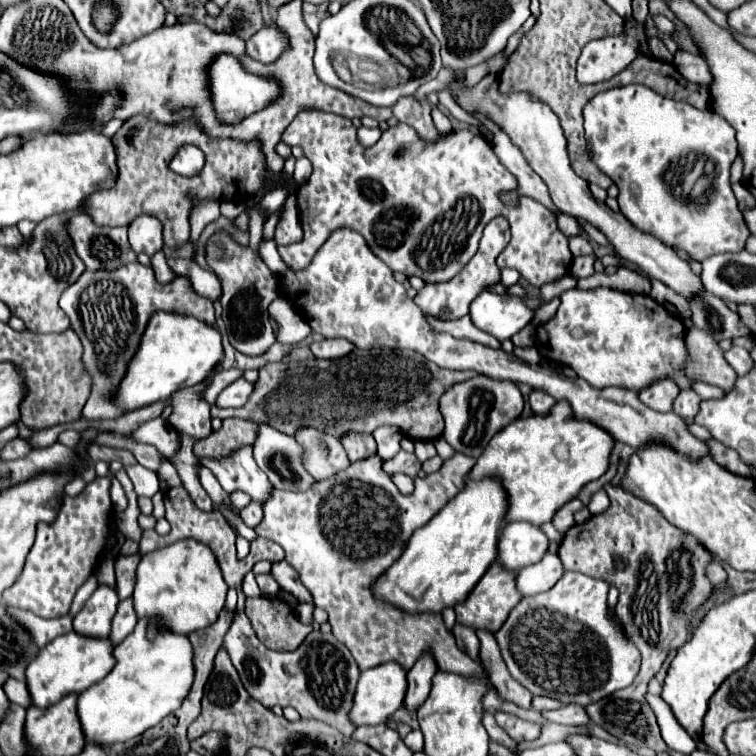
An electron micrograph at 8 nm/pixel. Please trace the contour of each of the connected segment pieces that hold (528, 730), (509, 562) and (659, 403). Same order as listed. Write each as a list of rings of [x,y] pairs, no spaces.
[[[495,712],[495,720],[497,724],[515,740],[515,742],[521,742],[521,740],[535,740],[541,732],[541,728],[537,724],[531,724],[531,722],[525,722],[513,714],[507,714],[507,712]]]
[[[511,522],[505,524],[499,534],[495,562],[505,570],[517,572],[529,564],[539,562],[547,552],[547,546],[549,540],[537,526],[527,522]]]
[[[655,380],[651,388],[643,388],[643,392],[639,392],[639,400],[657,412],[669,412],[677,394],[679,386],[671,384],[671,380]]]

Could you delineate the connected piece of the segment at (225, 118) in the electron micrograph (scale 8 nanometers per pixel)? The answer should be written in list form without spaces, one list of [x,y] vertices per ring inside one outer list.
[[[221,54],[213,60],[209,68],[209,84],[213,92],[213,102],[215,102],[215,112],[221,122],[239,122],[241,118],[265,108],[273,98],[281,94],[281,88],[275,80],[269,78],[259,78],[255,74],[249,74],[243,70],[239,60],[231,54]]]

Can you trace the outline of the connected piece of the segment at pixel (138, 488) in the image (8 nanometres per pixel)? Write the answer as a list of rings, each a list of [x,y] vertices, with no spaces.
[[[135,464],[135,466],[129,466],[127,468],[127,474],[133,482],[133,488],[135,488],[135,494],[137,496],[147,496],[151,498],[153,494],[159,492],[159,480],[157,480],[157,474],[147,470],[145,466],[141,464]]]

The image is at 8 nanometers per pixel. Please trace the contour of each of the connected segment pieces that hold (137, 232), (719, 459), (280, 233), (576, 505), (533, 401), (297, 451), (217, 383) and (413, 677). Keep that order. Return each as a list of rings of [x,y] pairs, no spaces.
[[[139,216],[129,224],[129,244],[135,254],[147,254],[153,256],[163,248],[161,238],[161,222],[155,216]]]
[[[709,438],[707,444],[711,444],[711,458],[721,466],[721,468],[727,468],[729,472],[737,474],[737,476],[751,476],[751,468],[739,458],[739,454],[723,444],[719,444],[717,440]]]
[[[291,195],[283,205],[274,233],[274,241],[278,246],[283,246],[299,240],[303,240],[302,222],[296,195]]]
[[[573,498],[573,500],[569,500],[563,508],[559,508],[557,510],[557,514],[555,514],[555,518],[553,518],[553,526],[557,528],[557,532],[559,534],[565,534],[575,522],[571,520],[571,516],[577,512],[577,510],[581,510],[585,504],[579,500],[579,498]]]
[[[533,390],[531,396],[529,396],[531,410],[533,410],[535,414],[539,414],[539,416],[545,416],[547,412],[551,412],[551,408],[555,406],[555,402],[557,402],[557,400],[555,400],[553,396],[549,396],[549,394],[541,392],[541,390]]]
[[[257,424],[257,438],[255,438],[253,454],[255,454],[257,466],[267,474],[269,482],[271,482],[275,488],[299,492],[299,490],[311,488],[311,484],[315,482],[315,480],[305,472],[305,468],[301,466],[301,448],[299,448],[299,444],[295,442],[295,438],[283,434],[283,432],[279,432],[279,430],[275,430],[275,428],[271,428],[269,424]]]
[[[233,368],[233,370],[221,370],[219,374],[215,374],[213,376],[213,380],[211,380],[211,384],[209,384],[209,388],[207,388],[207,396],[205,396],[205,400],[209,402],[209,404],[213,404],[215,400],[217,400],[217,396],[219,396],[219,392],[223,390],[223,388],[227,388],[231,382],[235,382],[237,378],[241,378],[243,376],[243,370],[241,368]]]
[[[429,654],[421,656],[415,666],[407,672],[407,696],[405,696],[405,708],[409,712],[415,712],[423,700],[427,700],[429,690],[431,690],[431,678],[435,676],[435,662],[431,660]]]

